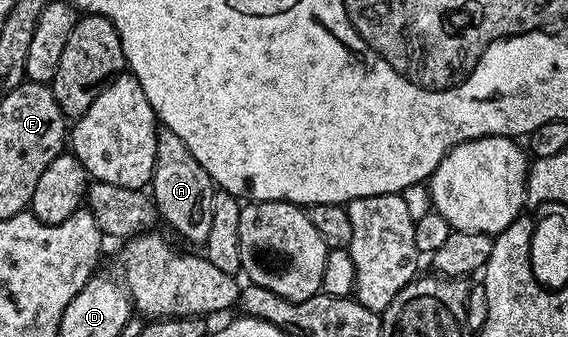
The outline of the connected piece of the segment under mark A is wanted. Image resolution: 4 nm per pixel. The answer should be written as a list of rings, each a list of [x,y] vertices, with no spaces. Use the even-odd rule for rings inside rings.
[[[167,130],[157,131],[158,154],[150,185],[150,195],[156,202],[159,219],[164,220],[184,240],[202,246],[210,238],[210,226],[214,223],[214,198],[216,183],[206,174],[202,162],[190,154],[186,142],[178,134]]]

